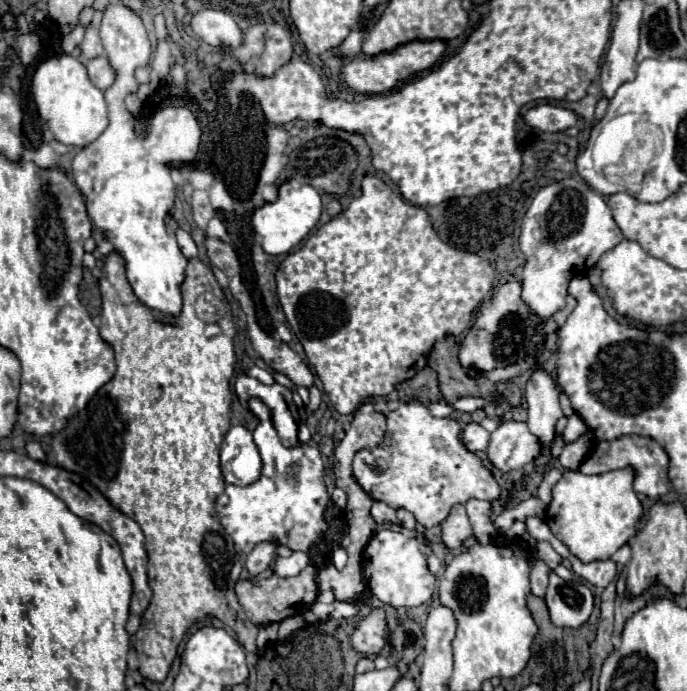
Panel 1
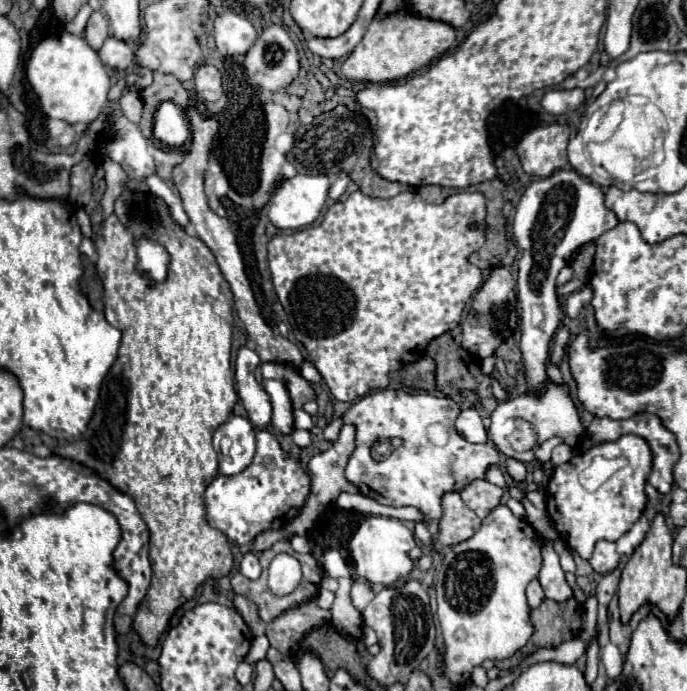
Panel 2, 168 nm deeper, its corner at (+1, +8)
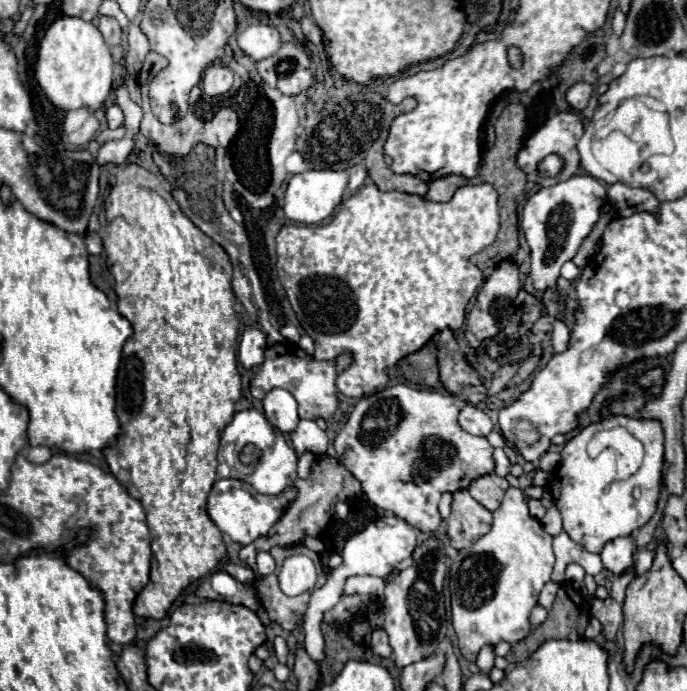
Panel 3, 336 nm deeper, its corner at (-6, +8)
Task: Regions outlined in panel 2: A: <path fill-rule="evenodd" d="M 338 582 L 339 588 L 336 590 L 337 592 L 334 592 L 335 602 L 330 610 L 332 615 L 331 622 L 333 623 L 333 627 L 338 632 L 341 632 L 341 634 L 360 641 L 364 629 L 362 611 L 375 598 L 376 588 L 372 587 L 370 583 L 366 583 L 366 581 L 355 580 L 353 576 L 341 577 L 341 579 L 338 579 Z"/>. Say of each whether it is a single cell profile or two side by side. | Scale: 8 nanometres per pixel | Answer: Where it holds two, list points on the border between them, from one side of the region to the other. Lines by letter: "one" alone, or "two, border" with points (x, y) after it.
A: two, border (355, 580), (351, 585), (349, 595), (352, 603), (361, 611)

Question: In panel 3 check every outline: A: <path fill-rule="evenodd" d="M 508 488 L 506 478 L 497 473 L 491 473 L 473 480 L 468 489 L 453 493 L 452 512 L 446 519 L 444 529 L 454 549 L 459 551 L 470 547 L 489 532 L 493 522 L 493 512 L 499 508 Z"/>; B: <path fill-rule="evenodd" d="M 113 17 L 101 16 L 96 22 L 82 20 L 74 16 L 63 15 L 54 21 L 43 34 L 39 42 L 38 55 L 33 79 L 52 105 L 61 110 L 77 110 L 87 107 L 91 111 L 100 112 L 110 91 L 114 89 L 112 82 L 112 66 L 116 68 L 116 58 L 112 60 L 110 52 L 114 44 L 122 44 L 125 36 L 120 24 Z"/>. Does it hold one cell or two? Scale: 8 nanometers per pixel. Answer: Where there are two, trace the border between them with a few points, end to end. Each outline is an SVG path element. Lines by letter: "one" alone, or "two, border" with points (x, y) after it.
A: two, border (467, 489), (475, 499), (492, 513)
B: two, border (96, 22), (95, 24), (103, 39), (113, 48)

